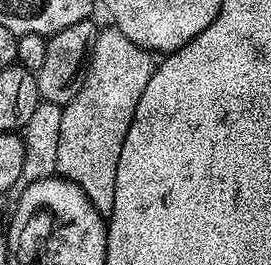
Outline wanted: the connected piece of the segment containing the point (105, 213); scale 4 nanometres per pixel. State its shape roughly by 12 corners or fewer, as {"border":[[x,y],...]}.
{"border":[[99,31],[62,109],[57,175],[103,218],[155,57]]}

